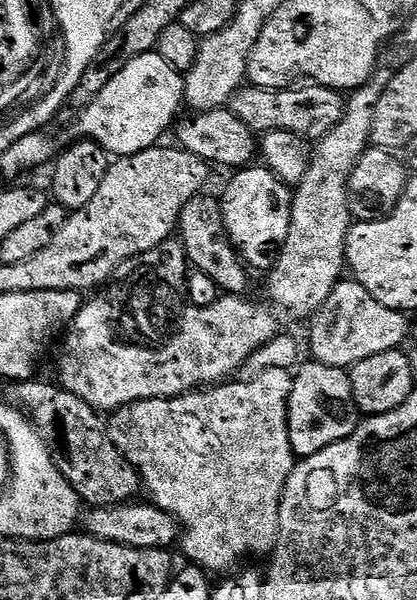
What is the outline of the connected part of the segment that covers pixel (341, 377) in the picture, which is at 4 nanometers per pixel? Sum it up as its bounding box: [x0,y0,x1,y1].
[288,361,360,460]

